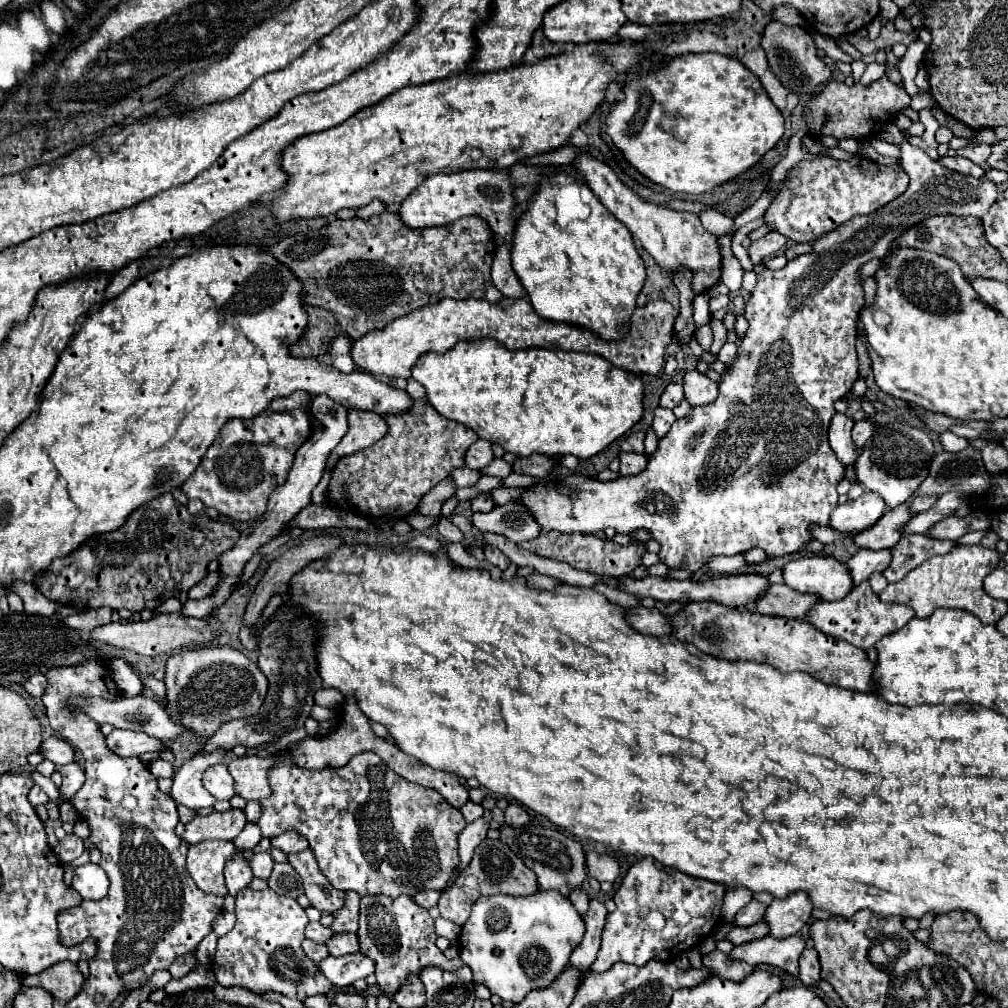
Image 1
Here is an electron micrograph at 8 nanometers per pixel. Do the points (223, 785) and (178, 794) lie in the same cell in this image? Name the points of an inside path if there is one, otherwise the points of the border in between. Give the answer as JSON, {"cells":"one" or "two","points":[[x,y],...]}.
{"cells":"two","points":[[216,801],[215,797],[211,796],[203,786],[202,779],[207,768],[223,763]]}

